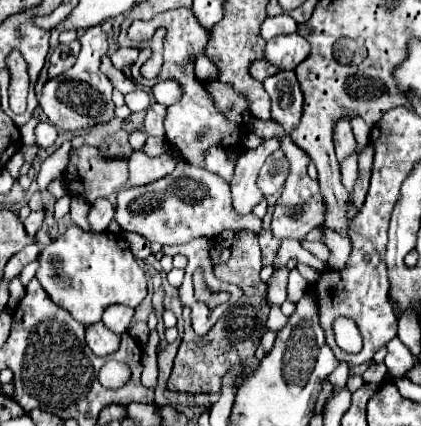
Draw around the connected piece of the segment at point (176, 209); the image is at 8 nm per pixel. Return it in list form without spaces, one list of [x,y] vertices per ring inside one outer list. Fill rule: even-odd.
[[[179,161],[175,171],[159,181],[143,187],[131,187],[117,193],[115,221],[123,231],[135,231],[147,237],[151,243],[181,245],[197,237],[217,237],[223,229],[239,231],[249,229],[256,234],[262,229],[262,220],[255,214],[249,217],[233,213],[229,183],[207,169]],[[165,211],[165,213],[163,213]]]

